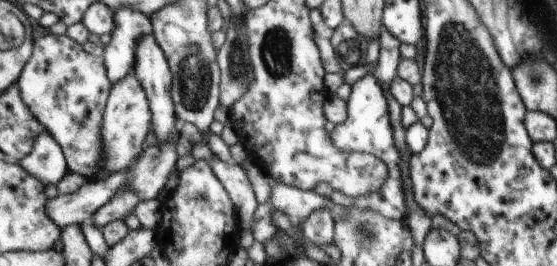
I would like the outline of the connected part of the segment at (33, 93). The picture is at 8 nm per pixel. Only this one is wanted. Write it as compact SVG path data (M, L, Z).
M53 32L37 38L35 54L31 62L27 64L23 71L22 78L18 84L23 91L23 98L29 104L29 108L39 117L43 126L55 135L57 142L63 145L63 150L67 155L70 170L92 180L107 180L113 174L103 172L103 122L105 113L114 85L109 78L104 55L96 56L90 54L83 48L83 44L67 35L57 35Z

